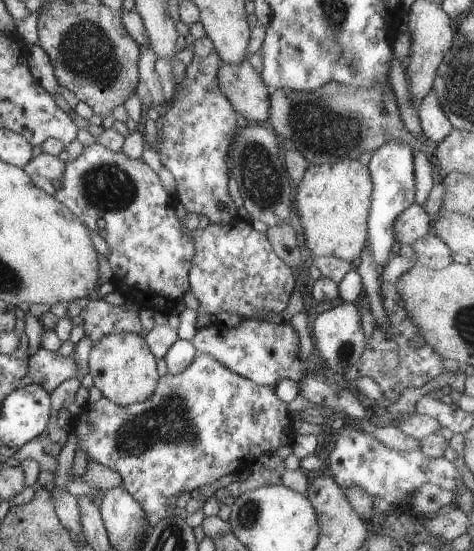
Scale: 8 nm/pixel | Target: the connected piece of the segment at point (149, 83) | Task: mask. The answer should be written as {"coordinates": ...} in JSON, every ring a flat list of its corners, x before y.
{"coordinates":[[140,49,138,62,139,80,136,86,136,94,141,105,149,106,149,104,155,104,158,107,157,110,164,113,167,110,169,101,163,96,161,79,155,72,155,61,157,59,153,49]]}

